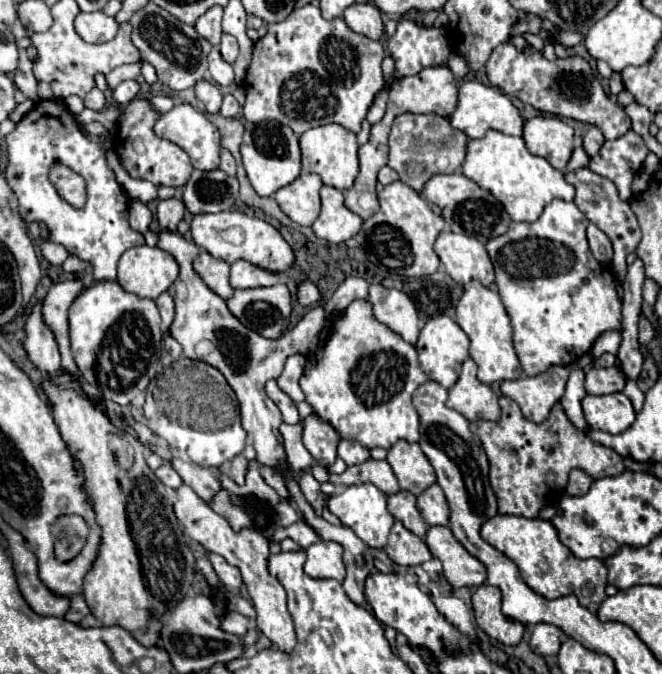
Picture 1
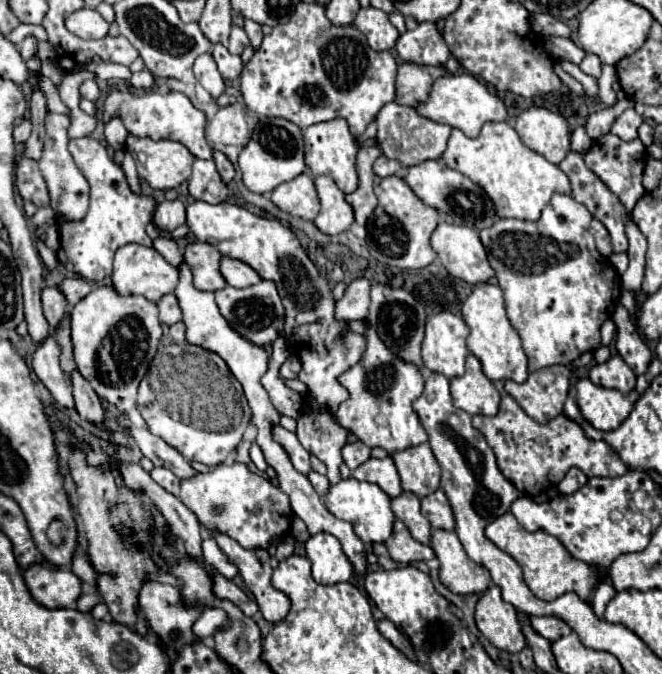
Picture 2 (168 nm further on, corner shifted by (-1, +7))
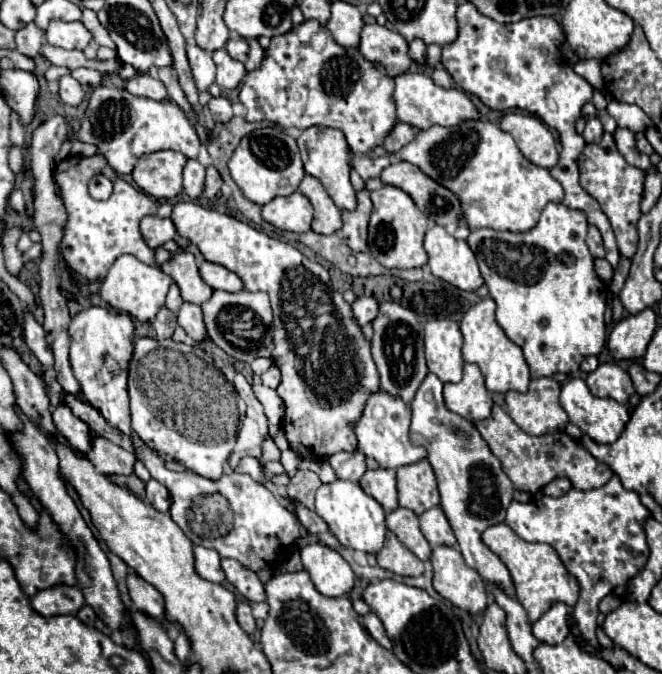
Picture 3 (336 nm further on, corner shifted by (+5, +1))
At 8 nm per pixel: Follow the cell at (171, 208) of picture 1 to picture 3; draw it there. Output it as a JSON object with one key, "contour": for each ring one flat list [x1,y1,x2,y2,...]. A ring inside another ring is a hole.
{"contour":[[146,216,140,222,140,232,146,244,154,250,162,246,164,242,172,240,176,236,176,228,170,218,158,218,158,216]]}

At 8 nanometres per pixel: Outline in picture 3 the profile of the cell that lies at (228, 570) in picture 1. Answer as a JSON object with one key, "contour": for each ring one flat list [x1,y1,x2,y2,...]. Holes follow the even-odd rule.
{"contour":[[194,546,194,556,196,556,196,572,210,582,224,582,224,572,220,568,220,554,216,550,204,548,204,546]]}

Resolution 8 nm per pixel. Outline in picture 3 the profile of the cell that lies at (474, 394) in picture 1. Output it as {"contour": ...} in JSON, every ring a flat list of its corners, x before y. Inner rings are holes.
{"contour":[[464,364,462,382,444,384,444,400,452,412,472,422,488,418,492,410,492,396,486,390,484,376,476,364]]}

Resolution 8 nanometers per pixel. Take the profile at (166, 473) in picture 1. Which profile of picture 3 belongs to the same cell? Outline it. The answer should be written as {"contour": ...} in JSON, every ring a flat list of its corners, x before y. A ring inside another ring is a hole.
{"contour":[[156,480,146,482,146,496,158,512,168,512,170,510,170,494,160,482,156,482]]}

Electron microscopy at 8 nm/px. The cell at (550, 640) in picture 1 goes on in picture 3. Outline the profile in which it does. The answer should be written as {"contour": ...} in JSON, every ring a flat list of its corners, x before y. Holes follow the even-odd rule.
{"contour":[[556,602,538,622,534,622,532,634,546,644,562,644,564,638,570,634,568,616,572,614,574,614,572,606,564,602]]}

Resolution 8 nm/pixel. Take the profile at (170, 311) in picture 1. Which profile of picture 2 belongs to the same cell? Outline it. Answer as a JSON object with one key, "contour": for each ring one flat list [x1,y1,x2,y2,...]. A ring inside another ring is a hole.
{"contour":[[170,292,166,296,162,296,158,300,158,310,160,310,160,322,164,324,176,324,180,318,182,318,182,312,180,312,180,306,178,306,178,300,176,296]]}

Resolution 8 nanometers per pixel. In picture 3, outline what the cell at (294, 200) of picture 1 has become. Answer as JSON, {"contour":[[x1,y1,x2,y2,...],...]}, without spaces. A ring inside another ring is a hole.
{"contour":[[294,192,288,198,274,198,272,202,262,206,262,218,266,222,270,222,272,226,286,230,286,232,308,232,310,230,310,222,312,222,312,204,306,196,302,196,300,192]]}

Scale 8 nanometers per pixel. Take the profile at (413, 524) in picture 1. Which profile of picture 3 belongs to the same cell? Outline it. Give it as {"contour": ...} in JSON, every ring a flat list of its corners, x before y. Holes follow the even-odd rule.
{"contour":[[396,508,392,514,386,516,386,526,388,530,392,530,398,540,410,548,422,562,430,560,432,548,428,544,428,540,424,538,420,524,418,524,418,516,412,510,406,508]]}

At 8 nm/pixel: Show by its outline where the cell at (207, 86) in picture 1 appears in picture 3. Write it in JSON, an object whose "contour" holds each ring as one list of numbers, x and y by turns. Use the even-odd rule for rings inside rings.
{"contour":[[186,44,186,54,190,60,192,76,194,76,198,90,200,92,208,90,208,86,214,82,214,76,216,76,216,64,214,64,212,56,196,44]]}

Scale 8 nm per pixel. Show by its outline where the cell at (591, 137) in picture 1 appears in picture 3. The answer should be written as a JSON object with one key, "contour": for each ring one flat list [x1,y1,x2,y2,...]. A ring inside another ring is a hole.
{"contour":[[588,118,588,122,586,122,586,130,584,130,584,134,582,134,584,140,586,140,586,142,600,142,602,134,604,134,602,122,600,122,598,118]]}

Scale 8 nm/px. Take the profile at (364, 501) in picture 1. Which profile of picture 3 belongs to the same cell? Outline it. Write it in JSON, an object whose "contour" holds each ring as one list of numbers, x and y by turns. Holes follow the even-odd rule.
{"contour":[[334,480,330,484,322,484,316,492,316,514,328,524,330,532,346,548,376,554,384,544,386,536,385,512,382,510,382,506,372,496,368,496,356,482]]}

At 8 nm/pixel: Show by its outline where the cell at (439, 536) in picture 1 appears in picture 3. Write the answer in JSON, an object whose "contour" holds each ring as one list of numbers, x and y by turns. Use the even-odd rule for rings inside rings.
{"contour":[[436,546,430,562,434,566,434,588,442,598,470,614,486,610,486,584,474,568,466,566,458,548]]}

